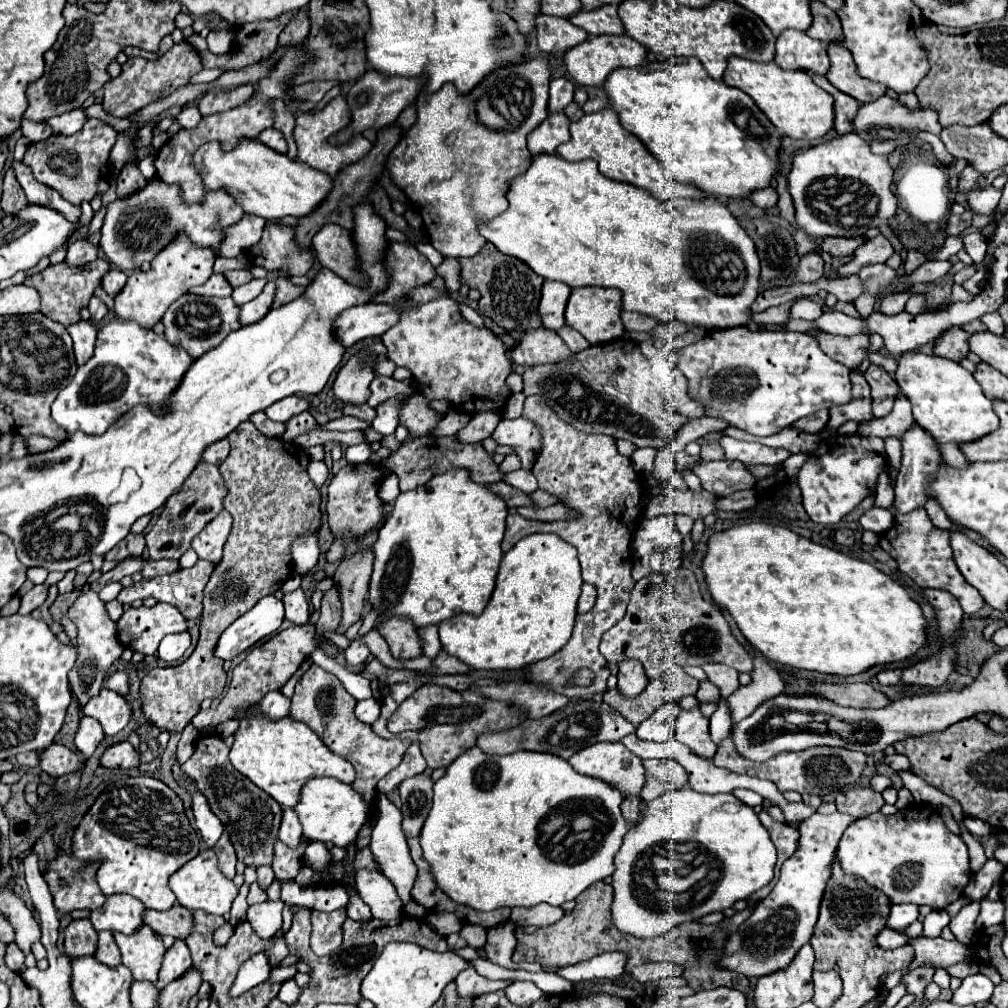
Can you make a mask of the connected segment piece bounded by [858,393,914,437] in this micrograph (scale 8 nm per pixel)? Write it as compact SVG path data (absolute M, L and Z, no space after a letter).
M898 393L898 395L900 396L894 400L892 413L882 417L882 419L862 421L858 425L858 435L866 435L866 437L888 437L888 435L894 435L894 437L900 437L914 423L914 417L912 417L908 399L902 393Z

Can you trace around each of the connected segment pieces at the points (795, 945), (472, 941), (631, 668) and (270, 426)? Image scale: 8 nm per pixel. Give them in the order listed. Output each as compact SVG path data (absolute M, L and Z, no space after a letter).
M814 813L812 817L808 817L808 819L804 819L800 823L800 827L798 827L798 831L800 831L798 849L794 851L794 855L788 861L784 861L784 865L780 869L780 879L778 879L776 887L770 891L770 895L764 897L758 903L758 907L754 909L754 913L738 927L738 931L730 935L730 939L726 943L724 959L720 961L722 967L728 967L732 971L738 971L738 973L742 973L746 977L762 977L762 975L768 975L772 971L784 969L790 963L790 959L794 959L796 951L804 943L810 941L812 931L814 931L814 925L818 921L818 909L820 909L820 903L822 903L822 897L824 897L824 889L828 885L828 879L832 875L832 861L834 861L836 843L840 841L840 835L848 827L848 823L852 823L852 821L866 816L850 817L850 815L844 815L844 813L832 813L832 815Z
M466 923L460 929L460 937L470 945L470 947L484 947L486 943L486 929L482 925L470 925Z
M628 661L628 663L620 665L618 689L622 691L624 697L634 697L648 685L648 677L642 671L644 669L636 661Z
M254 413L250 417L250 423L254 423L254 427L266 437L282 437L282 433L284 433L284 423L276 423L276 421L268 419L264 413Z

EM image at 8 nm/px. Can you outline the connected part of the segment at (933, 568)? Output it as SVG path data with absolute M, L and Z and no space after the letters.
M892 505L890 511L894 513L894 525L880 535L878 545L898 561L898 569L908 577L912 577L918 587L934 587L950 591L962 605L964 613L968 615L978 613L984 607L984 599L970 583L966 583L966 579L958 571L952 559L952 549L948 547L948 533L932 525L924 507L918 507L910 513L900 513Z

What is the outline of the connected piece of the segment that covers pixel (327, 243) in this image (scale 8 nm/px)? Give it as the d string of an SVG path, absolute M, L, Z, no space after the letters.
M326 223L314 235L312 247L322 267L338 273L350 283L362 283L362 277L356 271L356 253L354 253L348 229L336 223Z

